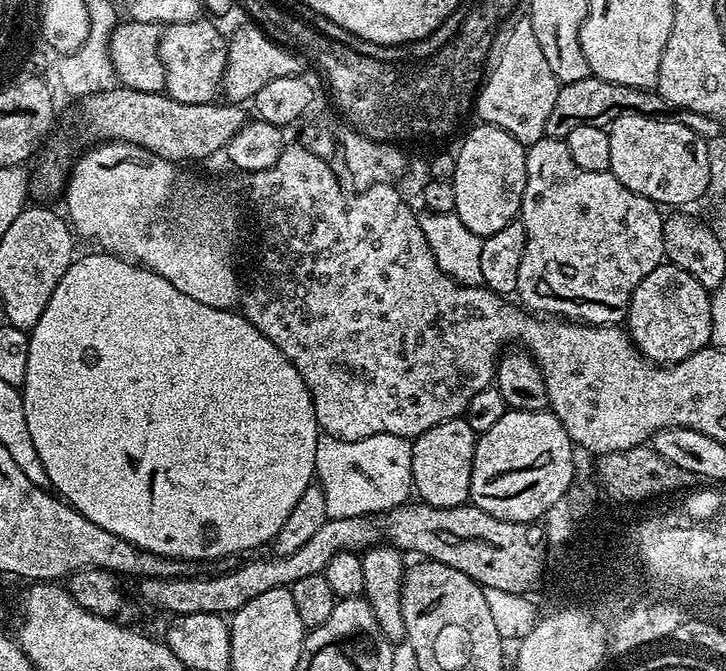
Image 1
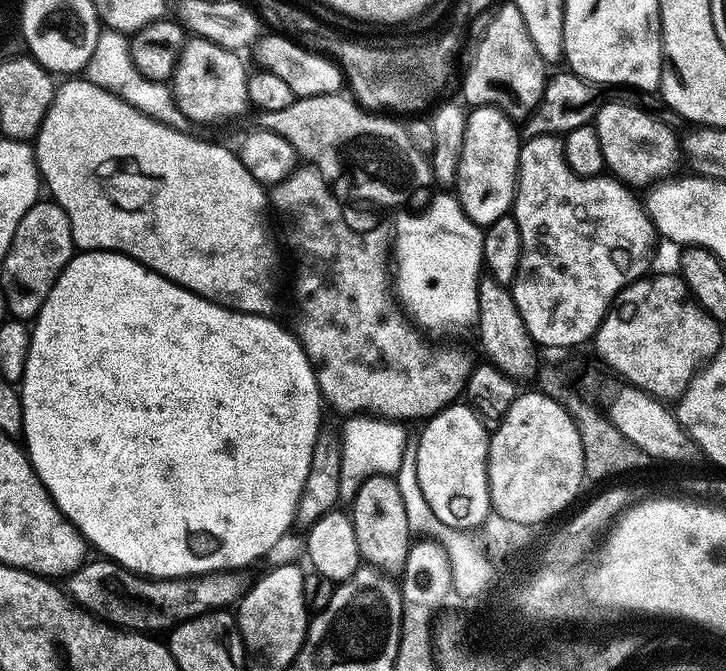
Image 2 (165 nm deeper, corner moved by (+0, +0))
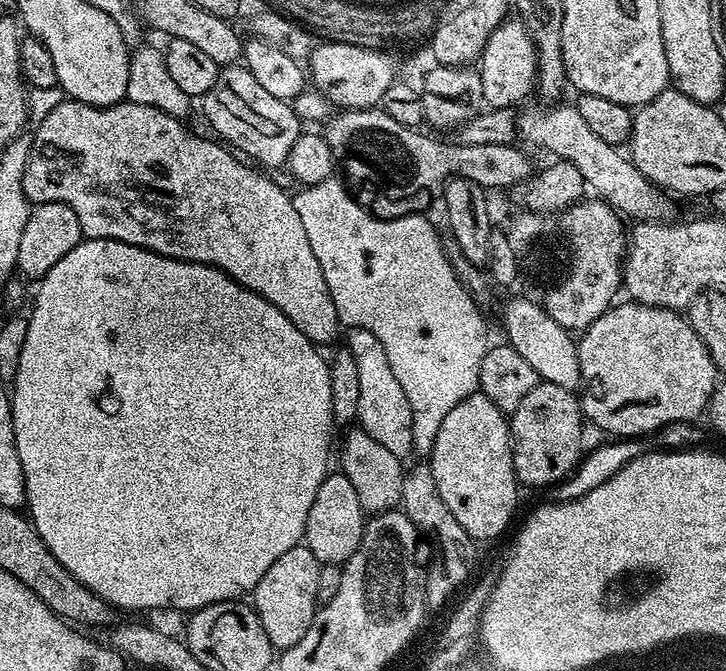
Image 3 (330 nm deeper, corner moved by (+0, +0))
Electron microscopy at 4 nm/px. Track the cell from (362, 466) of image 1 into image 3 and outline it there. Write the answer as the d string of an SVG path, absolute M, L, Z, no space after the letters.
M348 328L346 332L346 346L354 354L358 362L358 424L365 428L372 438L382 442L390 454L401 458L413 455L412 443L412 411L410 402L406 400L406 393L394 378L394 370L390 366L390 358L386 358L386 350L368 328Z

